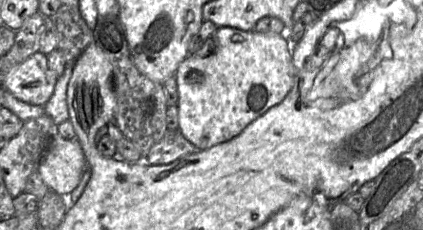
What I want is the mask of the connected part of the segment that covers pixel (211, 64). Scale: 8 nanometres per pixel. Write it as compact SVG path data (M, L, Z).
M219 27L212 39L215 43L214 51L206 57L197 55L188 55L178 66L175 77L178 86L178 121L179 131L191 142L198 150L207 150L218 144L227 142L238 136L250 123L263 115L268 109L279 104L286 97L294 83L294 68L292 64L291 43L286 38L277 33L259 33L254 29L252 31L244 31L237 28Z

